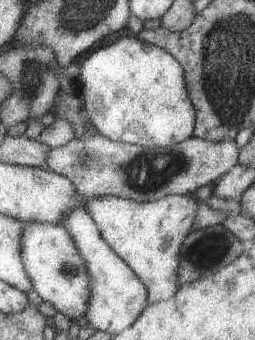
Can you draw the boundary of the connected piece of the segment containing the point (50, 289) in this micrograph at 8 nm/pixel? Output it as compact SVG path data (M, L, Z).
M25 223L27 230L23 239L23 252L28 271L34 280L36 292L44 301L53 303L61 313L77 322L90 311L92 276L78 242L71 231L53 223Z

